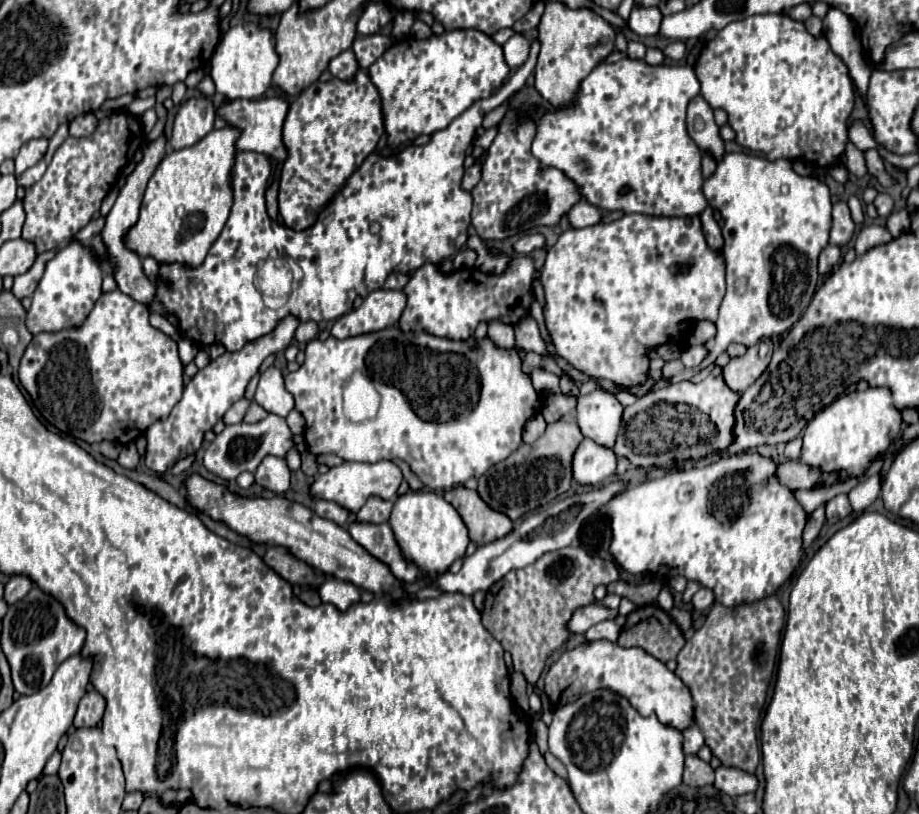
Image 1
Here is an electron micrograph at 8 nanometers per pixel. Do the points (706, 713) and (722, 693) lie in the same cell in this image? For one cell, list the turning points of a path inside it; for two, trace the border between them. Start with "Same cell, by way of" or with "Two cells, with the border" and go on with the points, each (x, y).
Same cell, by way of (715, 703)

